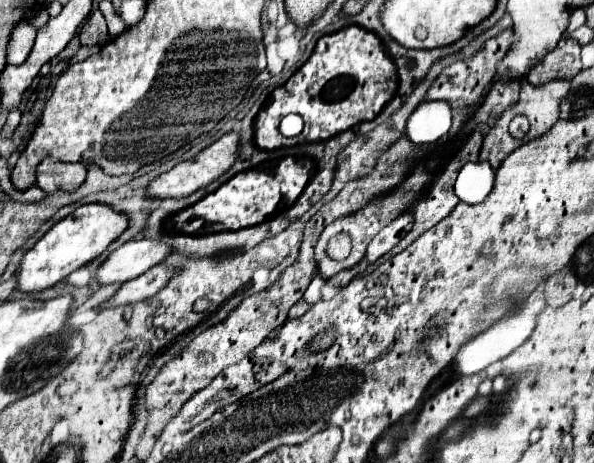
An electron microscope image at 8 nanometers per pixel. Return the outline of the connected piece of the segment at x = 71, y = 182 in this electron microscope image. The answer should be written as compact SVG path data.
M47 155L37 167L37 185L45 193L53 193L55 189L75 191L85 181L85 173L87 165L83 163L63 163Z

